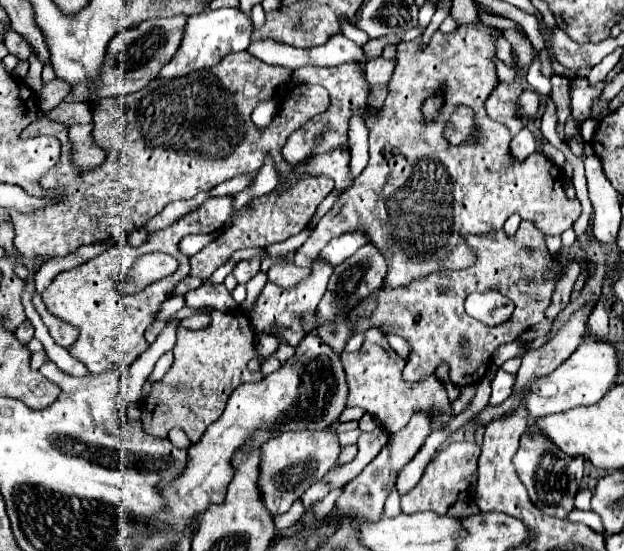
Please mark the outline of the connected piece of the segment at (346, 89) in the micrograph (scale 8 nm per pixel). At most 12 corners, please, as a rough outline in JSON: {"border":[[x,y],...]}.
{"border":[[358,64],[300,66],[292,80],[320,84],[330,108],[296,130],[288,164],[348,142],[368,82]]}

